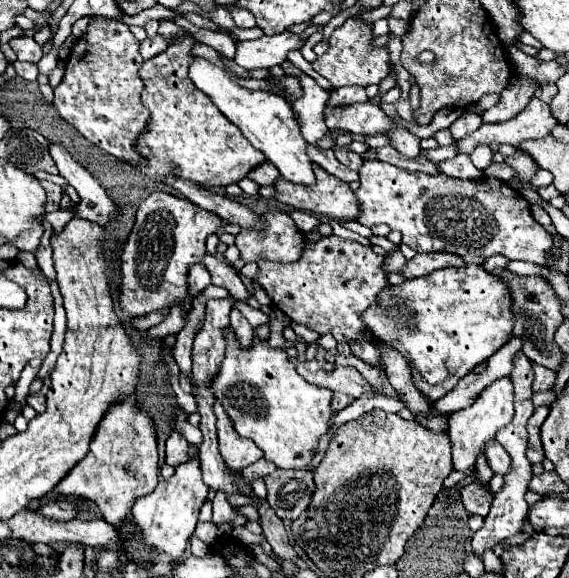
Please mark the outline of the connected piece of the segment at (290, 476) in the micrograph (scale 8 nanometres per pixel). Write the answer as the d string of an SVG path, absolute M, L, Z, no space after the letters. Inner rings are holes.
M277 469L265 477L267 503L283 521L295 521L309 505L315 483L309 471Z

